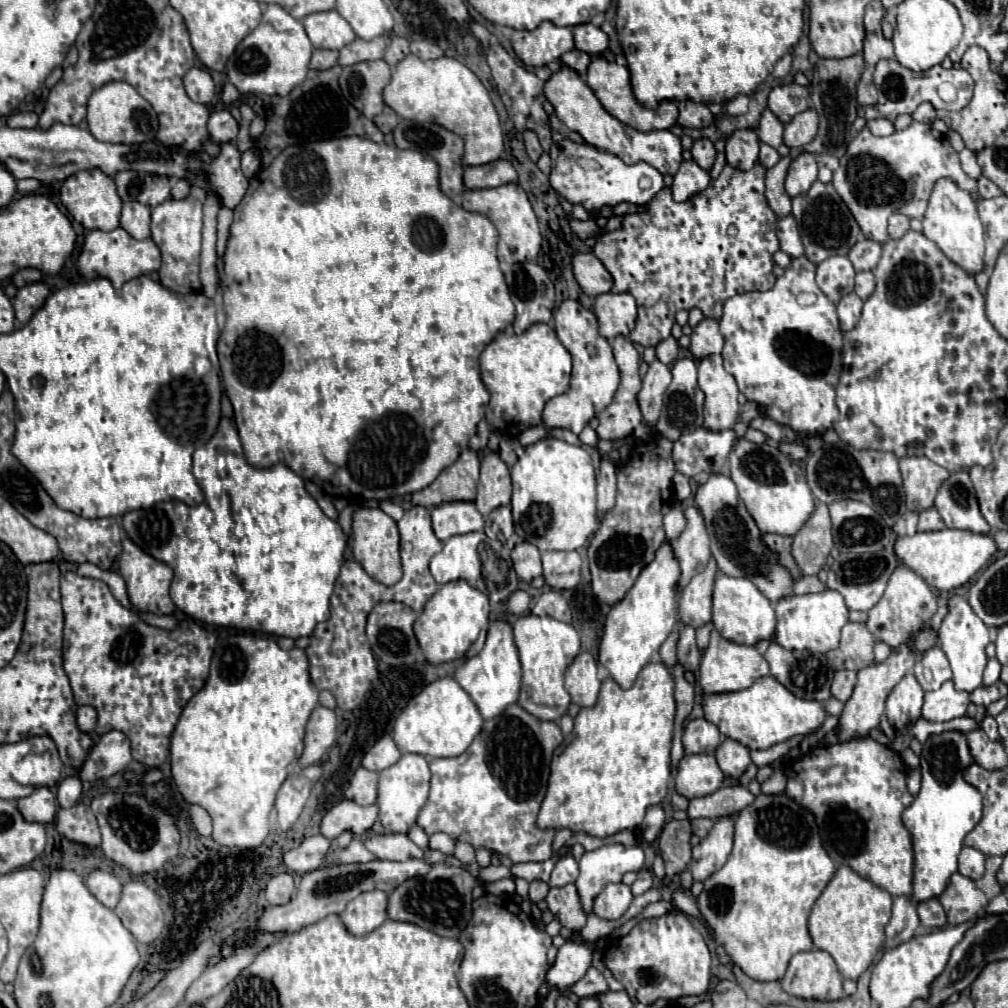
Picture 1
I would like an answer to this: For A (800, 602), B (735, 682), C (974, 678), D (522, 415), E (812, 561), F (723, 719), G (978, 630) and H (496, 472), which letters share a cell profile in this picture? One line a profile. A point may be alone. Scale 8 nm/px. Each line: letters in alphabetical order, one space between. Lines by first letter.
A
B
C G
D
E
F
H

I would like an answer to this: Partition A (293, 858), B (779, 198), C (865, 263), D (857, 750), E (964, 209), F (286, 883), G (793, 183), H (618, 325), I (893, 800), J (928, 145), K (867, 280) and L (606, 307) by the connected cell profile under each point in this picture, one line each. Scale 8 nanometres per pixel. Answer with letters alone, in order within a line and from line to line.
A
B
C
D I
E
F
G
H L
J
K

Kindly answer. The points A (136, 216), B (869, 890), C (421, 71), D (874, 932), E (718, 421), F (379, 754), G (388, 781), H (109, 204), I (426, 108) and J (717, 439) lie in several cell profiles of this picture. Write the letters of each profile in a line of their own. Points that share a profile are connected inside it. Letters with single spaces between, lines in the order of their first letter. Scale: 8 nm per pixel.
A
B D
C I
E
F
G
H
J

